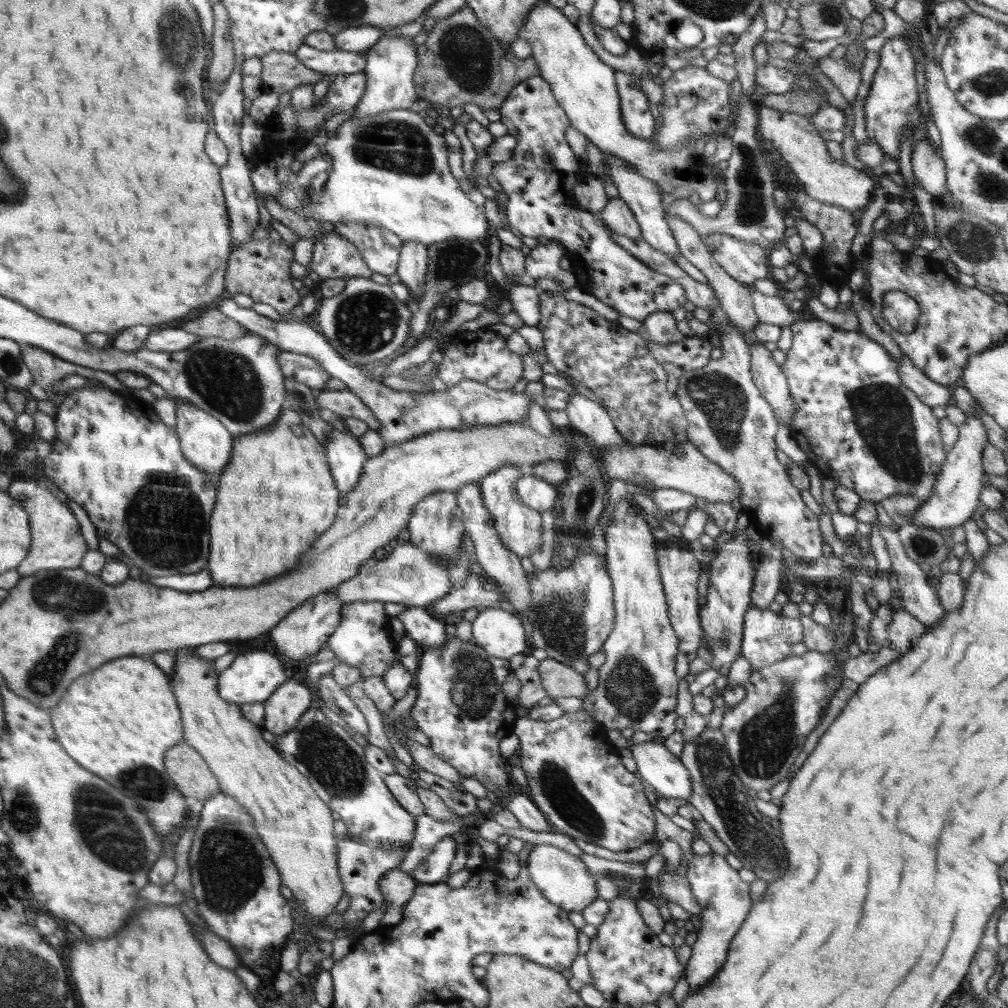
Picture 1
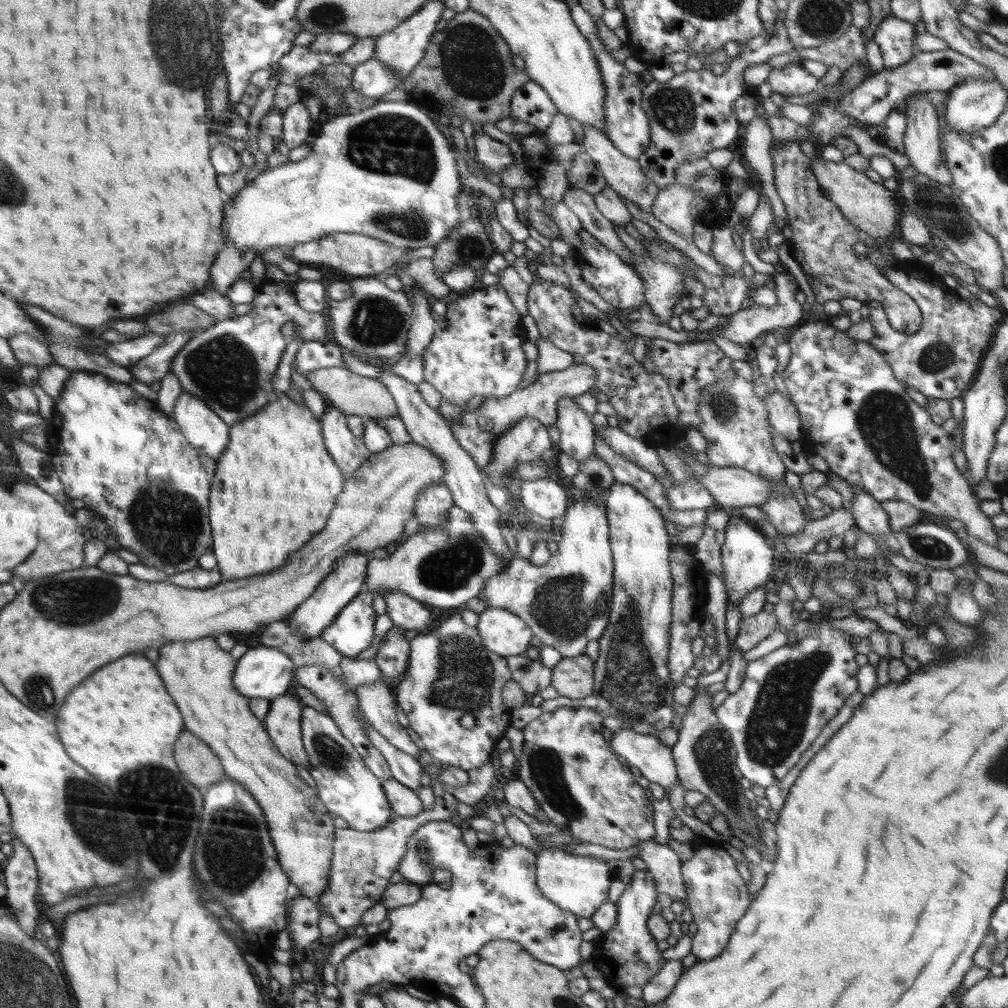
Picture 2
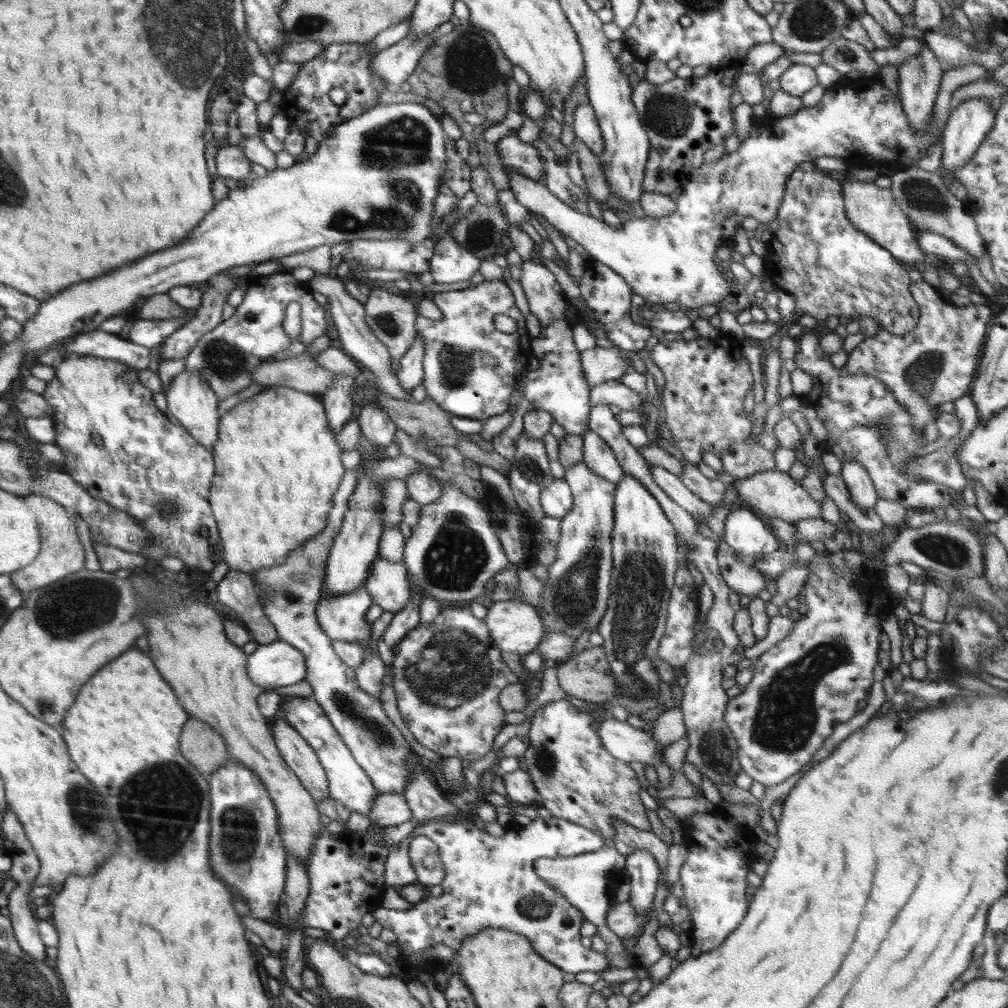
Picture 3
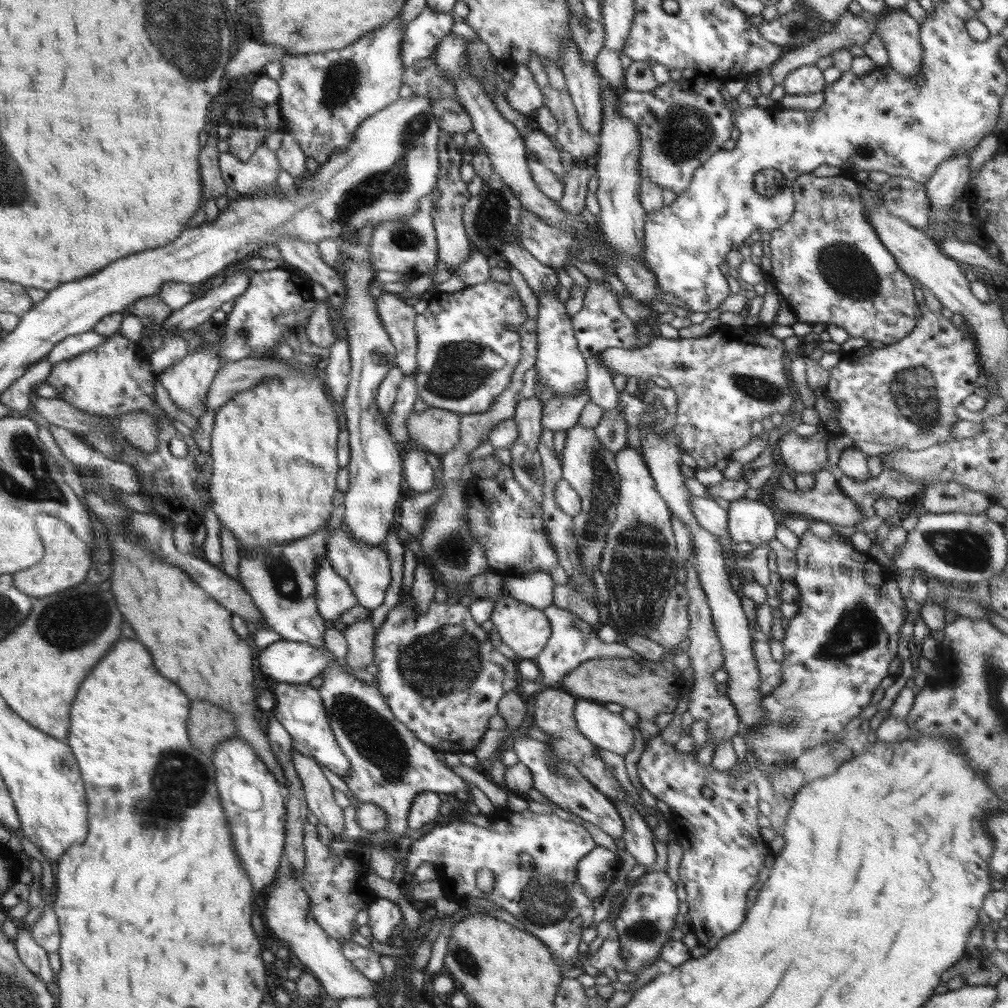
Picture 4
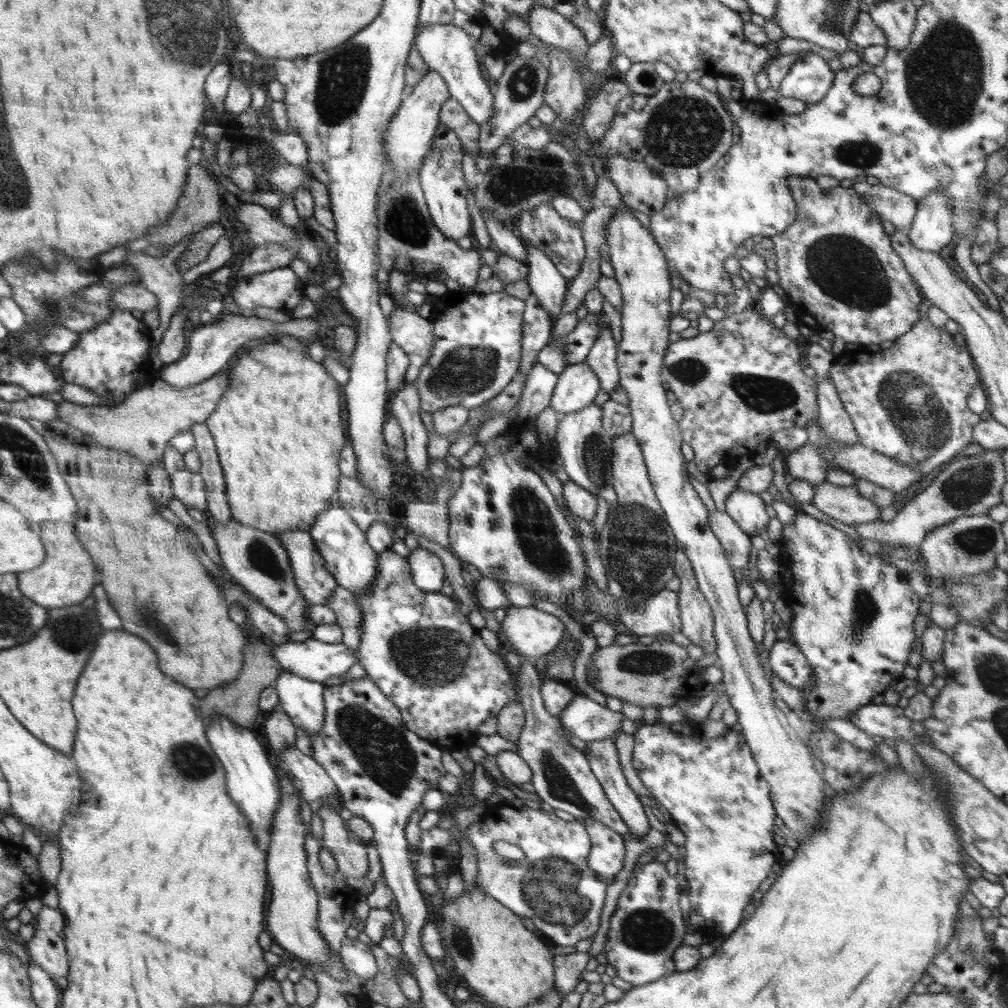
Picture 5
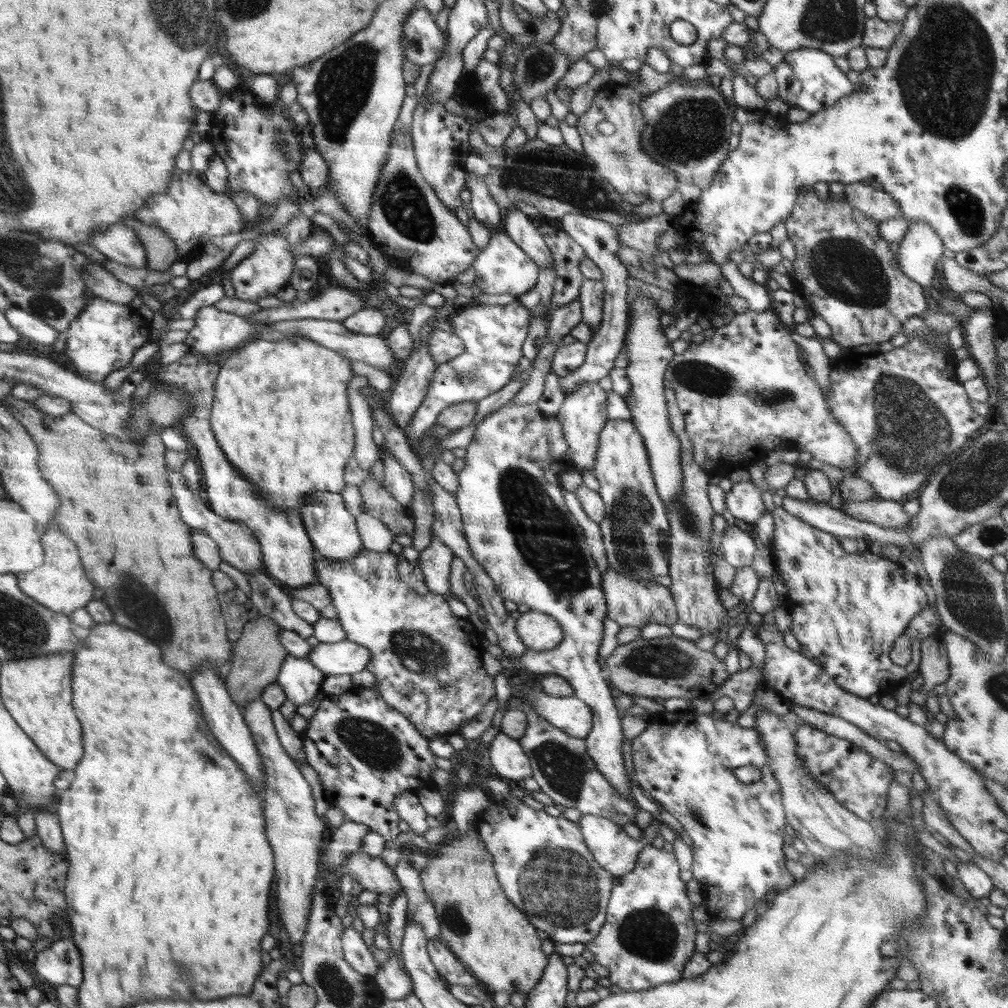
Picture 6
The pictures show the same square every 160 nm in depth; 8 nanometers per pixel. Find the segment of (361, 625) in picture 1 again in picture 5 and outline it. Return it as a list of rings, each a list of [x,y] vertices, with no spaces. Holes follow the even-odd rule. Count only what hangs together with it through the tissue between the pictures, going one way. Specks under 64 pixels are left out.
[[[294,529],[284,534],[274,534],[291,558],[293,575],[308,603],[327,604],[335,592],[338,581],[327,568],[309,531]]]

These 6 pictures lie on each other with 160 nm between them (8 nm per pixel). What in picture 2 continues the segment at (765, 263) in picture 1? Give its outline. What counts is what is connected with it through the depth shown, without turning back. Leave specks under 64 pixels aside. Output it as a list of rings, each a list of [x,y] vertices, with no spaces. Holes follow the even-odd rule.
[[[713,226],[713,242],[710,246],[709,254],[715,258],[715,261],[723,266],[728,266],[732,272],[741,271],[742,266],[746,264],[746,257],[740,251],[732,240],[732,226]]]

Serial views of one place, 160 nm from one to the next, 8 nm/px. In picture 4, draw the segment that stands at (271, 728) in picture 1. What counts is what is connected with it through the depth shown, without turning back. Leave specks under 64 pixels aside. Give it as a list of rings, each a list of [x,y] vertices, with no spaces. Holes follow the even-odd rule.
[[[296,745],[291,750],[291,759],[302,783],[312,820],[327,826],[335,840],[344,830],[344,819],[343,808],[336,801],[332,785],[328,783],[324,772],[312,756],[303,755]]]

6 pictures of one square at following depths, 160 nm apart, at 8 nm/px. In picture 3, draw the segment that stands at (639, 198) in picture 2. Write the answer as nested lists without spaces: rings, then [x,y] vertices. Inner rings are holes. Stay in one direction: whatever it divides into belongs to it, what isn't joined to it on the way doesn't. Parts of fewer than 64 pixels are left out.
[[[590,103],[578,105],[573,112],[573,119],[575,136],[601,160],[602,164],[605,144],[598,119]]]

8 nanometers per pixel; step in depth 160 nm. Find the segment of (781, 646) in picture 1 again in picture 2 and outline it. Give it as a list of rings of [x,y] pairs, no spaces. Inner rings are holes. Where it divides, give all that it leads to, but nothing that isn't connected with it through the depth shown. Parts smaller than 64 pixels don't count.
[[[766,610],[742,617],[739,622],[740,629],[735,645],[744,653],[752,650],[752,648],[758,646],[759,642],[768,638],[777,626],[777,620],[773,613],[768,613]]]

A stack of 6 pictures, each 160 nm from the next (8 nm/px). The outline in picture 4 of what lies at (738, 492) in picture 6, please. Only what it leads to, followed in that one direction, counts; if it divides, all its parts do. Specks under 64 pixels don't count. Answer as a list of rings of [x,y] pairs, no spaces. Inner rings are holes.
[[[742,497],[732,500],[728,510],[728,535],[736,547],[760,547],[776,538],[774,512],[761,501]]]

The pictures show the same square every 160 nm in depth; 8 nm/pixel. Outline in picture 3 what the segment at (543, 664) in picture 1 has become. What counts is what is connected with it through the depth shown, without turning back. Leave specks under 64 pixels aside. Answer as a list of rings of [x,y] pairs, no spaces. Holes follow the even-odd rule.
[[[603,647],[584,649],[557,669],[560,688],[588,703],[603,703],[619,697]]]

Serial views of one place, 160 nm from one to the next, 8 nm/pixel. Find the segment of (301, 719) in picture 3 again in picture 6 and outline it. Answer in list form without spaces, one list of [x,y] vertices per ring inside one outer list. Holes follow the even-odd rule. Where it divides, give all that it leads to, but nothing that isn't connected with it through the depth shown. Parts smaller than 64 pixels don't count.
[[[288,655],[279,672],[278,683],[285,692],[285,698],[300,706],[316,698],[324,678],[322,671],[314,667],[308,658]]]

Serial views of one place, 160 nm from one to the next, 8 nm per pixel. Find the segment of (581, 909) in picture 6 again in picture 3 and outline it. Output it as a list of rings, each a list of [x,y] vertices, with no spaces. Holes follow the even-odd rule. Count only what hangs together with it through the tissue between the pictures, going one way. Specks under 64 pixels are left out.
[[[536,817],[532,819],[530,825],[525,826],[516,823],[513,819],[504,829],[504,835],[496,837],[487,833],[487,831],[478,829],[476,825],[464,826],[464,824],[458,824],[458,822],[446,824],[446,822],[438,822],[438,820],[429,820],[418,824],[407,838],[400,841],[398,850],[389,853],[384,872],[386,886],[406,886],[418,881],[418,875],[416,875],[409,856],[410,841],[417,836],[427,836],[438,846],[439,856],[444,864],[445,876],[442,884],[440,884],[443,889],[442,896],[436,898],[436,896],[428,893],[421,902],[415,903],[407,910],[388,909],[377,904],[372,911],[374,920],[380,922],[384,929],[391,930],[398,937],[395,946],[400,949],[401,961],[405,967],[428,972],[434,976],[438,970],[444,970],[445,966],[436,968],[438,960],[425,955],[429,948],[443,942],[446,946],[450,946],[452,950],[458,950],[462,946],[464,939],[480,933],[482,929],[494,927],[504,928],[528,938],[532,948],[542,958],[555,964],[564,972],[571,972],[576,975],[578,972],[589,970],[600,973],[605,968],[608,968],[609,962],[604,953],[595,952],[580,943],[580,929],[584,918],[578,908],[566,901],[566,896],[558,893],[556,889],[548,887],[544,882],[538,884],[538,886],[534,884],[534,888],[522,888],[522,882],[526,882],[528,870],[532,872],[537,858],[569,857],[595,851],[605,845],[604,839],[598,833],[592,832],[579,824],[557,817],[552,817],[547,822],[542,817]]]

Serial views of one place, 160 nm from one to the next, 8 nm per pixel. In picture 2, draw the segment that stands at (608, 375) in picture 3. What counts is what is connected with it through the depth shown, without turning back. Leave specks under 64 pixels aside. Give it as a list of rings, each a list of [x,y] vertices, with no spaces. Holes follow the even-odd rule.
[[[573,364],[564,370],[542,373],[532,386],[522,390],[516,389],[516,392],[512,392],[508,398],[502,398],[502,400],[490,398],[490,400],[484,400],[484,404],[472,412],[463,410],[460,414],[462,417],[460,422],[448,422],[448,425],[452,428],[452,433],[460,447],[474,460],[476,468],[482,470],[490,463],[491,445],[495,440],[495,435],[502,436],[510,427],[514,427],[525,417],[536,418],[542,425],[546,426],[555,424],[557,420],[556,403],[564,397],[585,394],[594,384],[596,384],[595,368],[587,364]]]

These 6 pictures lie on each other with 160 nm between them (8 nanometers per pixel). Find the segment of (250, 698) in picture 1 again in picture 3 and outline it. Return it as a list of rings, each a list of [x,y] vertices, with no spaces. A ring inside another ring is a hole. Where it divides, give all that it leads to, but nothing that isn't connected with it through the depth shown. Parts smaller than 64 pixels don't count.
[[[276,640],[270,644],[259,644],[249,656],[251,659],[248,660],[247,675],[258,686],[269,685],[269,688],[290,686],[300,682],[300,680],[304,680],[307,675],[307,657],[295,645],[288,644],[288,642]]]

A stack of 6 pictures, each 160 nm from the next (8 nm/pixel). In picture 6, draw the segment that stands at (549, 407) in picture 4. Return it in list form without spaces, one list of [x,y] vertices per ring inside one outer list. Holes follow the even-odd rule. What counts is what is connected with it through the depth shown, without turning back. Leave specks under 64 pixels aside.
[[[575,212],[565,214],[558,220],[561,221],[561,226],[568,233],[568,236],[571,236],[584,249],[585,256],[602,271],[601,281],[604,283],[605,292],[601,325],[598,332],[592,333],[592,338],[587,344],[585,361],[570,374],[559,377],[560,389],[564,390],[564,395],[570,395],[586,381],[599,383],[601,378],[609,376],[609,372],[615,367],[614,359],[623,351],[628,328],[627,316],[629,316],[629,304],[627,302],[629,291],[626,285],[626,278],[629,277],[629,274],[626,267],[620,262],[620,257],[618,258],[616,255],[616,252],[620,251],[620,243],[618,243],[614,225]]]

